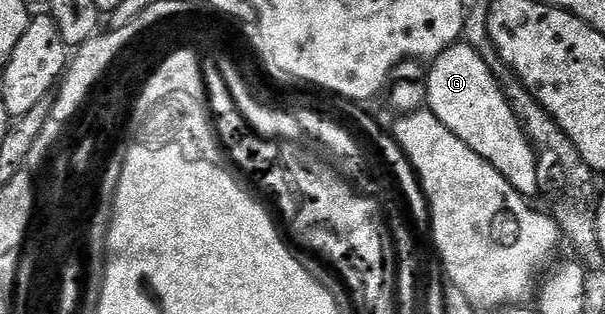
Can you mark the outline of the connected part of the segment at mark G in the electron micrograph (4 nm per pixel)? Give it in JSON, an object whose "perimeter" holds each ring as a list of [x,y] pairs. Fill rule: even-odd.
{"perimeter":[[[464,43],[452,45],[433,58],[427,80],[427,107],[437,116],[439,123],[443,123],[447,131],[459,135],[475,155],[483,155],[483,159],[487,159],[487,163],[491,163],[491,167],[495,167],[495,171],[499,171],[517,193],[533,199],[541,185],[537,178],[538,154],[520,129],[495,74],[479,54]]]}

